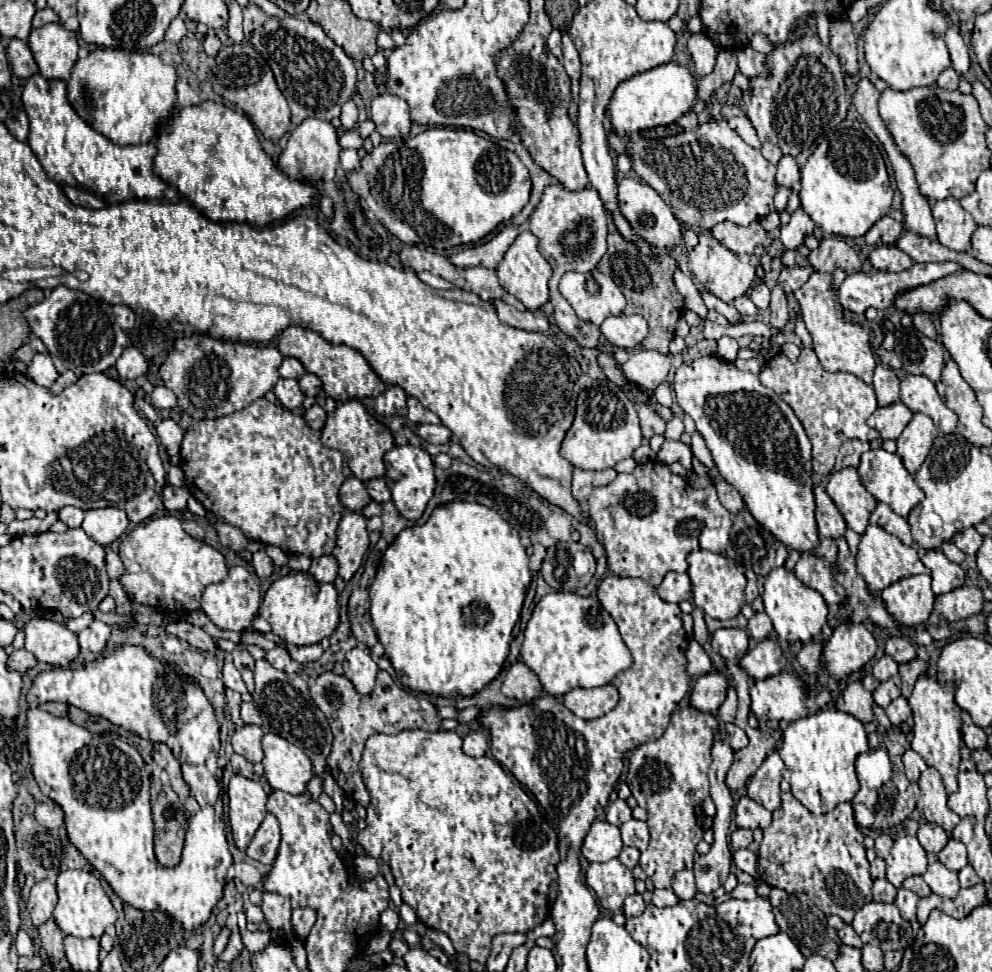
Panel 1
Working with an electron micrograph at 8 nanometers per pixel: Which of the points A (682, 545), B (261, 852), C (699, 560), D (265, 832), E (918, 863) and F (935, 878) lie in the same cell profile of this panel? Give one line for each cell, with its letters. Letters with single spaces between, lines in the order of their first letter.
A
B D
C
E
F

